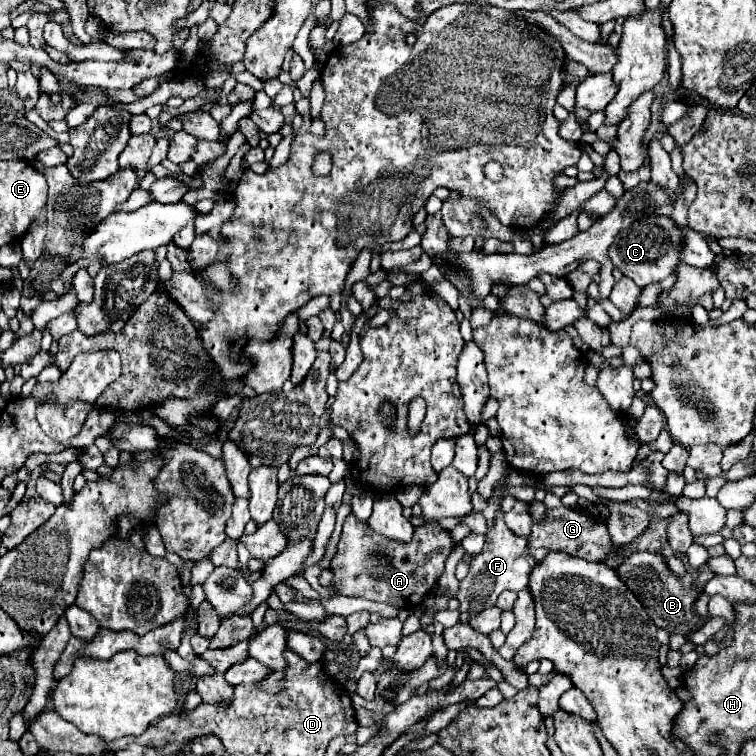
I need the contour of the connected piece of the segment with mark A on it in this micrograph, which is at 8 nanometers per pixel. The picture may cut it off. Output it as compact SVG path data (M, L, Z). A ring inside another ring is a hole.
M350 514L344 522L338 550L330 562L334 572L332 584L344 596L362 596L374 602L388 602L396 608L418 606L436 586L454 546L456 542L450 532L438 522L422 524L414 530L410 542L398 542L374 534L368 524L358 522L356 516Z

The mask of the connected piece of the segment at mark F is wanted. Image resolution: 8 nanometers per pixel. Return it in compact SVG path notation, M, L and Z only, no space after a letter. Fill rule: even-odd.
M498 510L492 528L486 534L486 544L482 552L472 560L468 576L460 582L460 592L456 598L460 600L460 620L468 622L478 612L496 604L496 598L504 590L520 590L528 586L528 574L536 560L528 556L528 542L524 536L516 536L508 526L504 526L504 512Z

